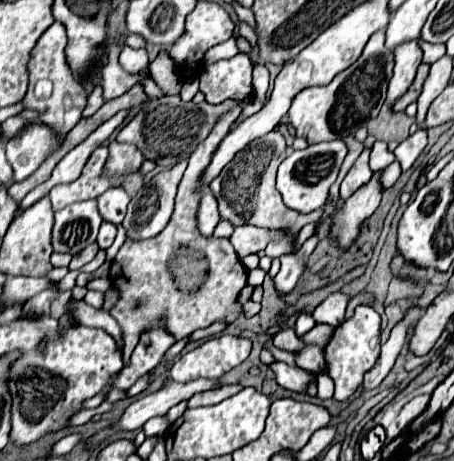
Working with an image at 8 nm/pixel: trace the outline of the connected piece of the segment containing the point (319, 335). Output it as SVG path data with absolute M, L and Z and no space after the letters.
M317 324L311 332L307 332L301 340L305 342L305 344L317 344L317 346L325 346L327 342L329 342L329 338L331 338L331 334L333 334L333 328L331 326L325 326L325 324Z

